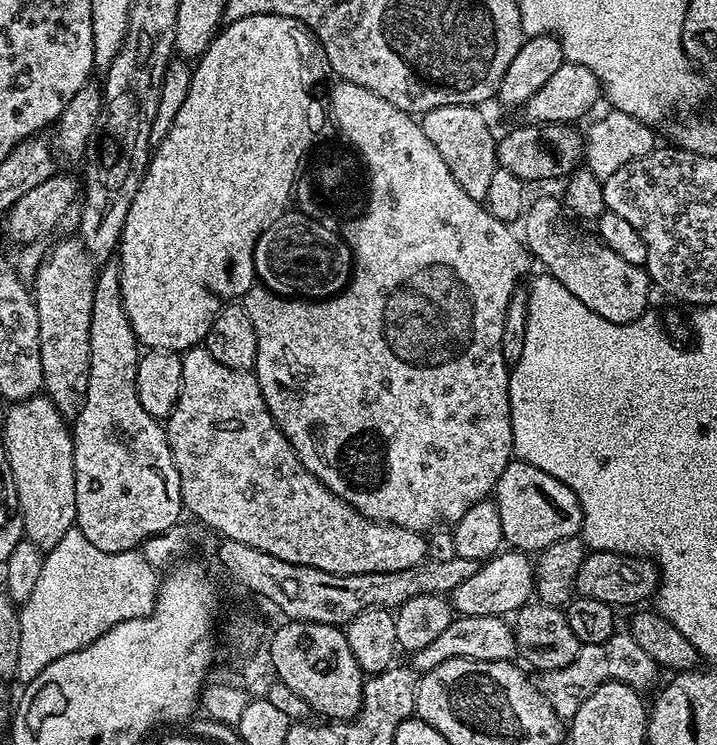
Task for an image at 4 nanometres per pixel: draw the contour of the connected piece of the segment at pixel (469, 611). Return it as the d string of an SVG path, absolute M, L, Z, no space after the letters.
M501 550L481 563L480 569L466 582L458 582L450 594L450 603L462 616L511 617L533 599L536 590L534 560L527 552Z

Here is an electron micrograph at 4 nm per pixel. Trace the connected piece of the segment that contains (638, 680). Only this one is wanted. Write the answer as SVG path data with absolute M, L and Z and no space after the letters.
M617 630L612 633L610 638L606 638L606 642L581 644L578 658L574 658L574 662L570 662L570 666L562 666L553 672L543 673L539 677L541 680L538 680L538 687L550 702L554 714L558 714L561 720L568 722L585 702L587 696L604 683L608 681L624 683L628 687L645 690L644 688L650 687L655 682L656 672L658 673L658 665L654 662L654 658L650 658L650 654L646 654L646 650L642 650L642 646L638 646L638 642L634 642L634 638L627 631Z

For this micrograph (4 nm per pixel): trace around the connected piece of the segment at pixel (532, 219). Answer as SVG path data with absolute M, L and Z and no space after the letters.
M540 196L527 205L522 220L522 238L531 257L545 267L549 275L558 279L570 294L599 317L615 324L628 324L640 319L647 311L652 283L647 269L625 262L610 250L597 235L578 230L566 220L560 203L552 196Z

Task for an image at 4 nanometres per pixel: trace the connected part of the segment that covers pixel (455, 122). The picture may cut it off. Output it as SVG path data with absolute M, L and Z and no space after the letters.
M459 104L458 106L438 106L438 110L430 110L419 117L418 123L422 134L430 138L431 144L442 154L442 162L450 174L454 174L454 182L470 194L470 198L483 202L486 190L498 166L496 163L497 137L492 136L492 128L481 109L474 104Z

